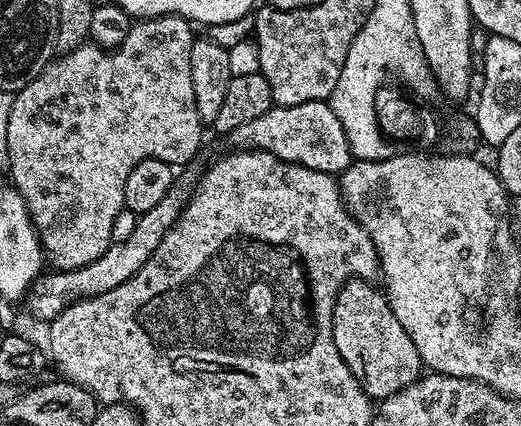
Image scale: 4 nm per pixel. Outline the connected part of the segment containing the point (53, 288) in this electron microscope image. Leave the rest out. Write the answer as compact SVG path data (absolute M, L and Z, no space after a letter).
M180 188L169 190L167 196L163 196L163 200L159 200L159 204L155 204L155 208L151 208L151 212L138 217L135 232L131 232L131 236L127 236L127 240L114 242L107 248L107 252L103 252L103 256L99 260L78 270L42 273L41 277L33 283L31 293L27 298L30 312L37 318L52 320L55 316L59 316L59 312L65 310L70 301L94 298L103 292L111 292L111 288L119 288L119 284L131 280L131 276L135 276L135 272L139 272L139 268L143 268L143 264L147 264L147 260L151 260L155 248L159 248L163 236L167 236L167 232L184 210L186 201L186 191L183 192Z

